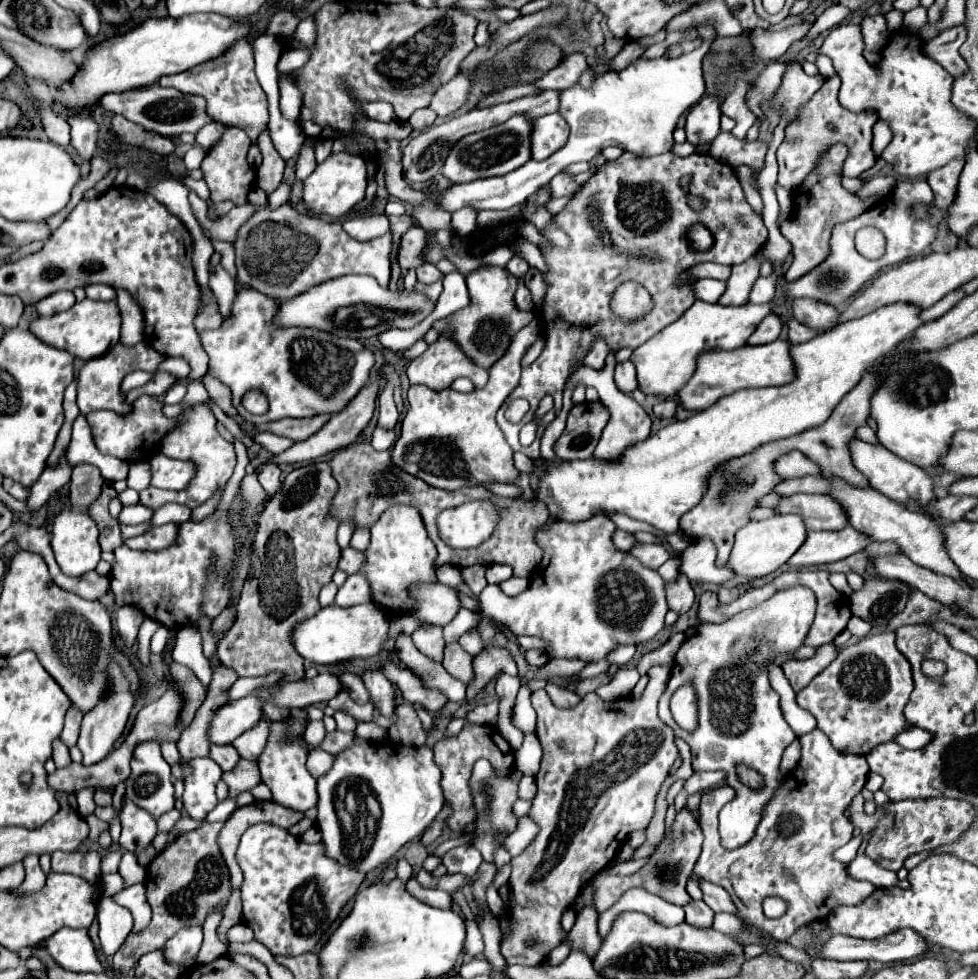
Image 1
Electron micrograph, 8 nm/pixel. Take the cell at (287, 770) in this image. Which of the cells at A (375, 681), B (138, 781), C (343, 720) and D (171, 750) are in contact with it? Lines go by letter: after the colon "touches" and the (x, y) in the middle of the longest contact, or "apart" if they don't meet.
A: apart
B: apart
C: apart
D: apart

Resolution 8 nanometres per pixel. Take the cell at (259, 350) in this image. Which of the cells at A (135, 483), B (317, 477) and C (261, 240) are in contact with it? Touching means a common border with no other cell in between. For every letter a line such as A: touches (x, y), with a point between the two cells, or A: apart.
A: apart
B: apart
C: touches (262, 292)

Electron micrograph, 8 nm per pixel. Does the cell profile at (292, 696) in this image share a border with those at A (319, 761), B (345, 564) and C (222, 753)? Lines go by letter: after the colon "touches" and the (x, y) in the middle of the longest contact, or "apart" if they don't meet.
A: apart
B: apart
C: apart

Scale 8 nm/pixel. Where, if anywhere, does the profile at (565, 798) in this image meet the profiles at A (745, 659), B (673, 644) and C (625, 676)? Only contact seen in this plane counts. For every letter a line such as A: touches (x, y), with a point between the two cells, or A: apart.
A: touches (657, 706)
B: touches (658, 663)
C: touches (609, 700)

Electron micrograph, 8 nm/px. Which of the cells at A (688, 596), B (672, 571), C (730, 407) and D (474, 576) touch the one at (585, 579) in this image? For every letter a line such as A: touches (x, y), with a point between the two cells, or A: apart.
A: touches (665, 596)
B: touches (660, 575)
C: touches (581, 521)
D: touches (479, 593)

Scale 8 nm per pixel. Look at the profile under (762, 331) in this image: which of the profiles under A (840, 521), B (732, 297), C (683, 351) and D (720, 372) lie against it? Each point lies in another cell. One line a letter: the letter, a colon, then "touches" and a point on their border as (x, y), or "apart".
A: apart
B: apart
C: touches (757, 326)
D: touches (762, 344)

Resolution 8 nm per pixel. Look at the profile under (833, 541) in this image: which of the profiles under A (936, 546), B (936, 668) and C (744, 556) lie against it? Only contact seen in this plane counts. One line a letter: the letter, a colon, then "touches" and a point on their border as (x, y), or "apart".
A: touches (861, 531)
B: apart
C: touches (799, 547)

